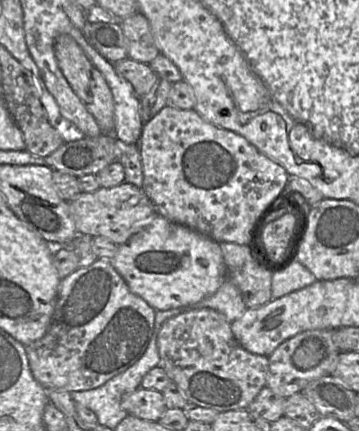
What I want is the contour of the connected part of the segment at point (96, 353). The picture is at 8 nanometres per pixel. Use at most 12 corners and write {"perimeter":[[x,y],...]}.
{"perimeter":[[109,260],[61,280],[25,346],[45,389],[97,388],[142,357],[156,310]]}

